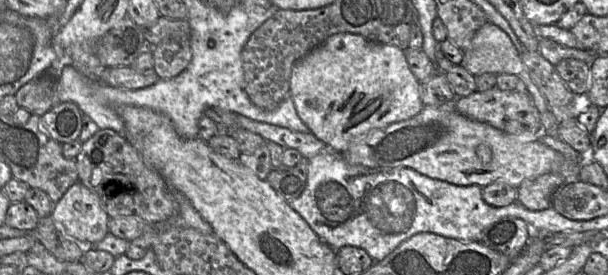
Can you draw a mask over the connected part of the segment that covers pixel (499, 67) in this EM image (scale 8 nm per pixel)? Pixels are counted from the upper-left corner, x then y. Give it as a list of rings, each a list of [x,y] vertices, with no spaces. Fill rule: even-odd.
[[[487,21],[476,32],[469,47],[463,51],[461,65],[474,76],[484,73],[492,73],[495,75],[506,73],[518,76],[524,71],[524,63],[522,63],[520,54],[510,37],[490,21]]]

